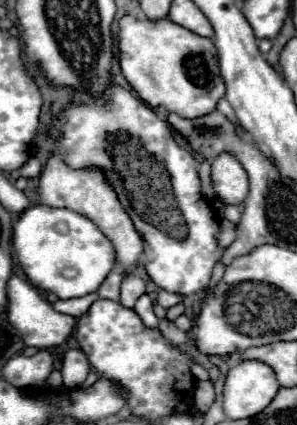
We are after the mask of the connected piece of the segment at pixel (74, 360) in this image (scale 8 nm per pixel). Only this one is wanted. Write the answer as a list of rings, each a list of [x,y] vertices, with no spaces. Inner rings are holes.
[[[70,349],[64,355],[62,361],[62,377],[64,377],[64,387],[76,389],[84,383],[84,379],[90,373],[90,363],[88,357],[80,349]]]

